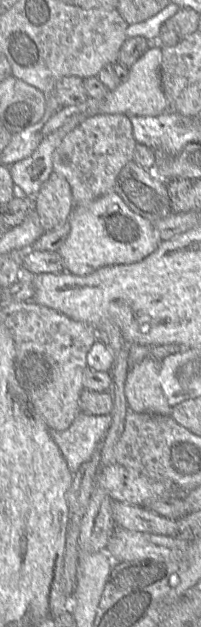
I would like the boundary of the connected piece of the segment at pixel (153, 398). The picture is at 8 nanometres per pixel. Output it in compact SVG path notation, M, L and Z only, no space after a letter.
M146 357L129 369L125 380L125 398L129 409L138 413L171 415L171 407L159 381L160 361Z

